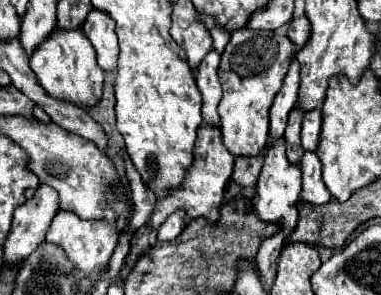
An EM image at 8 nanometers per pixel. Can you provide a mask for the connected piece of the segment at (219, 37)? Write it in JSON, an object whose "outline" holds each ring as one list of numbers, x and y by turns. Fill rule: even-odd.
{"outline":[[216,25,210,33,212,33,212,39,214,39,214,49,216,49,218,53,222,53,224,47,228,45,228,41,230,41,230,31,228,31,228,29,224,31,224,29,220,29,220,27]]}

